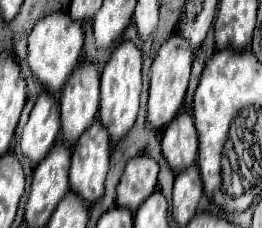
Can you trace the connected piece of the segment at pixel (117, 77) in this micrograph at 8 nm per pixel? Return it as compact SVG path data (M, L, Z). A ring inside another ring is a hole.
M130 40L122 42L114 50L112 58L104 66L100 82L102 82L102 86L100 86L100 92L102 92L100 94L100 122L110 132L112 140L122 140L136 122L140 90L142 90L142 54Z

